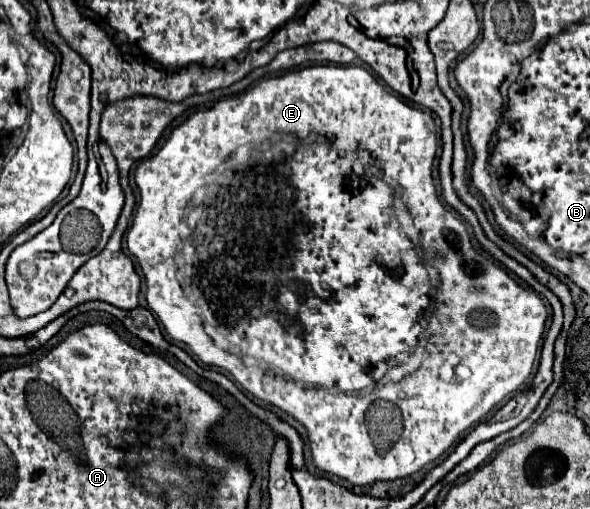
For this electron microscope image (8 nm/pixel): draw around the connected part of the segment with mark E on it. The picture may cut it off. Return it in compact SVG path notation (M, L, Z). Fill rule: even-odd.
M315 65L310 66L310 68L302 68L295 70L288 70L286 73L282 74L282 76L276 76L276 78L270 78L270 80L264 80L264 82L260 82L260 84L256 84L256 86L247 89L246 91L239 93L237 95L224 97L224 100L220 100L220 102L216 102L212 108L206 108L206 110L200 110L200 112L196 112L196 114L192 114L192 116L188 116L180 126L176 126L174 130L172 130L172 134L170 134L170 138L168 138L168 142L154 154L154 156L150 156L148 160L144 160L144 162L140 162L138 164L138 168L134 170L134 180L136 180L136 186L138 186L138 190L140 190L140 200L138 200L138 206L136 206L136 214L132 216L132 226L130 226L130 230L128 230L128 234L126 234L126 244L128 244L128 250L130 250L130 254L138 260L138 264L140 264L140 268L142 268L142 274L144 274L144 278L146 278L146 302L148 302L148 306L152 308L152 312L158 316L158 320L164 324L164 328L166 328L166 332L168 332L168 336L172 338L172 340L178 340L178 342L182 342L182 344L186 344L196 356L198 356L198 360L202 362L202 364L206 364L206 366L214 366L214 368L222 368L222 370L228 370L234 378L236 378L236 382L238 384L242 384L242 388L246 388L252 396L256 396L256 398L260 398L262 402L268 402L268 404L272 404L272 406L276 406L276 408L280 408L280 410L284 410L286 414L290 414L294 420L298 420L304 428L306 428L306 432L308 432L308 442L310 442L310 454L312 454L312 462L314 462L314 466L318 468L318 470L322 470L322 472L328 472L328 474L334 474L334 476L338 476L338 478L342 478L342 480L348 480L350 484L354 484L354 486L366 486L366 484L372 484L372 482L376 482L376 480L398 480L398 478L406 478L406 476L412 476L414 472L418 472L420 468L424 468L426 464L430 464L430 462L434 462L436 458L440 458L454 442L456 442L456 438L464 432L464 430L468 430L468 428L472 428L474 424L478 424L478 422L482 422L506 396L510 396L512 392L516 392L526 380L528 380L528 376L530 376L530 372L532 372L532 366L534 366L534 360L536 360L536 352L538 352L538 344L540 344L540 338L542 338L542 334L544 334L544 326L546 326L546 318L548 318L548 310L546 310L546 306L544 306L544 302L542 302L542 298L534 292L534 290L530 290L530 288L524 288L522 284L518 284L490 254L486 254L484 250L478 250L478 248L474 248L474 244L472 244L472 240L470 240L470 234L468 234L468 230L466 230L466 226L464 226L464 222L460 222L454 214L452 214L452 210L438 198L438 194L436 194L436 186L434 186L434 176L432 176L432 166L434 166L434 158L436 158L436 124L434 124L434 118L432 118L432 114L430 112L426 112L426 110L420 110L420 108L412 108L412 106L408 106L408 104L404 104L404 100L402 100L402 108L400 108L400 100L402 98L398 98L396 94L392 94L386 86L382 86L366 68L360 68L360 66L340 66L340 65ZM276 134L292 134L292 136L296 136L298 140L302 140L302 142L278 142L276 146L278 146L278 152L280 152L280 160L278 160L278 164L276 166L272 166L270 162L258 162L257 150L254 148L247 149L247 145L255 144L258 145L268 143L269 146L273 145L272 138L276 136ZM308 134L324 134L326 138L330 138L330 140L336 140L336 146L332 144L332 142L328 142L328 140L322 140L322 138L316 138L316 140L312 140L312 138L306 138L304 140L304 136L308 136ZM340 148L348 148L348 150L358 150L358 152L368 152L372 158L374 158L374 166L378 166L380 170L382 170L382 174L384 174L384 180L396 180L398 182L398 188L400 190L396 190L396 198L400 198L406 206L408 206L408 210L412 212L412 220L414 220L414 226L416 228L420 228L420 232L422 232L422 238L420 238L420 244L422 244L422 252L424 252L424 256L430 256L430 266L434 266L436 270L438 270L438 280L440 280L440 292L438 292L438 298L434 300L434 314L438 314L440 316L440 320L442 320L442 328L444 328L444 332L440 335L431 335L427 340L427 350L429 351L429 357L432 356L430 354L430 340L448 340L448 350L452 350L452 354L450 354L447 360L444 360L442 364L440 364L440 368L438 368L438 378L414 378L414 374L412 376L408 376L408 378L404 378L402 382L398 382L398 384L388 384L390 383L390 368L392 366L400 366L400 364L404 364L406 360L408 360L408 356L416 350L416 346L418 346L418 340L420 338L426 338L426 328L428 328L428 322L430 322L430 318L432 318L432 310L428 308L430 306L430 302L432 302L432 296L430 296L430 292L432 292L432 280L430 280L430 274L428 274L428 268L426 268L426 264L422 262L422 258L418 256L418 244L416 242L412 242L408 236L406 236L406 232L402 230L402 226L400 226L400 222L398 222L398 216L396 216L396 204L394 204L394 188L390 186L390 184L386 184L386 182L382 182L382 178L376 178L374 174L370 174L368 172L368 168L372 166L370 162L360 162L358 158L360 158L360 154L358 152L346 152L346 150L340 150ZM402 188L412 188L412 198L410 196L406 196L404 192L402 192ZM456 354L460 356L460 364L466 364L466 366L452 366L452 361L456 360ZM360 398L364 398L364 402L372 402L372 404L348 404L348 400L360 400Z

